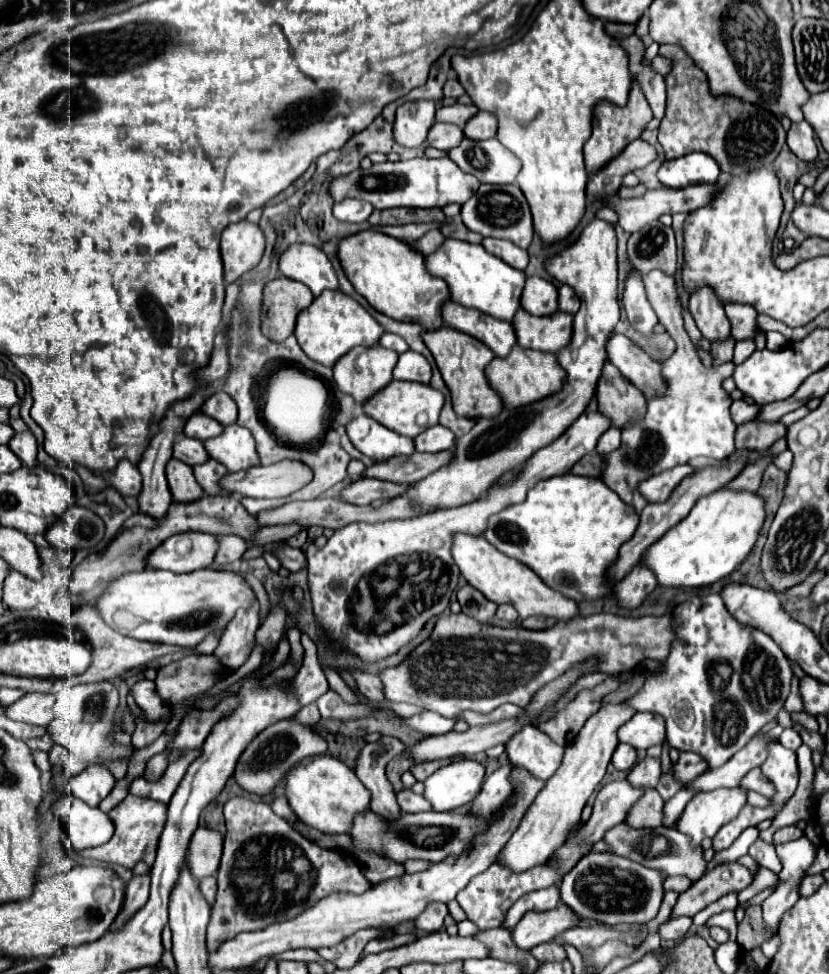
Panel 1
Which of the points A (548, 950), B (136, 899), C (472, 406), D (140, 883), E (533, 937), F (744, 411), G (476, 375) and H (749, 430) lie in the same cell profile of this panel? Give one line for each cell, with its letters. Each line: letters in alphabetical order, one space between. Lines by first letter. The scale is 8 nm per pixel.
A
B D
C G
E
F
H

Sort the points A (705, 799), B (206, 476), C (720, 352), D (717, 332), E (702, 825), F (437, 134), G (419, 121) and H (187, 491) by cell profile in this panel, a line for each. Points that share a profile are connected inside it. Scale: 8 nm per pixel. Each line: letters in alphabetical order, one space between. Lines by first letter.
A E
B
C
D
F
G
H

